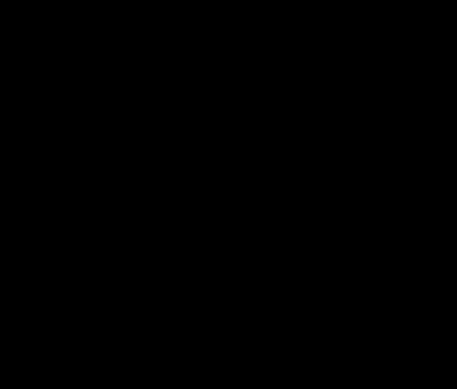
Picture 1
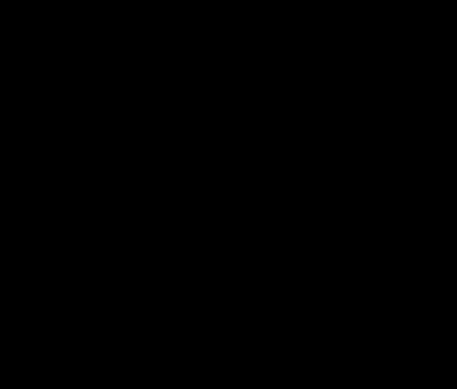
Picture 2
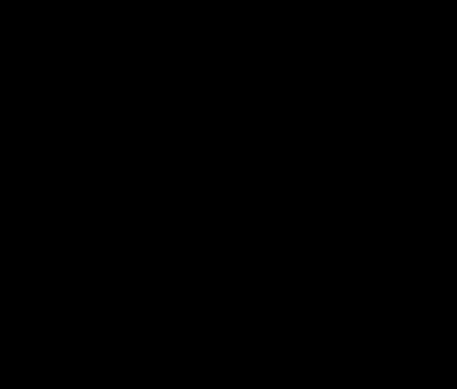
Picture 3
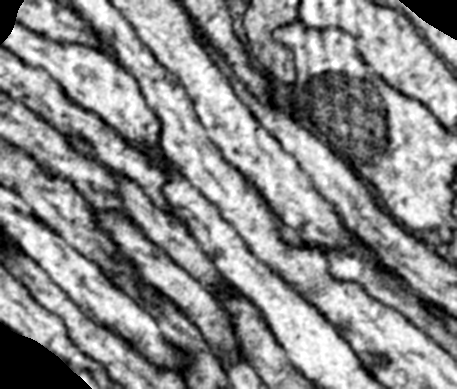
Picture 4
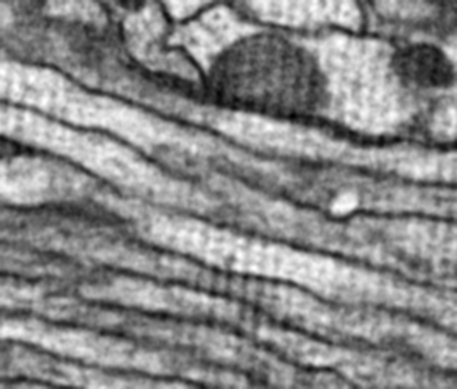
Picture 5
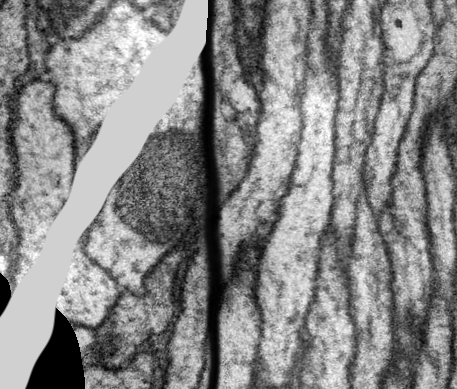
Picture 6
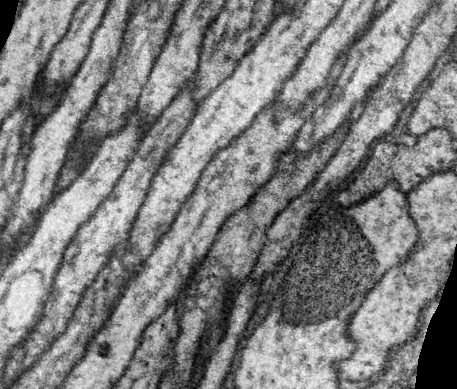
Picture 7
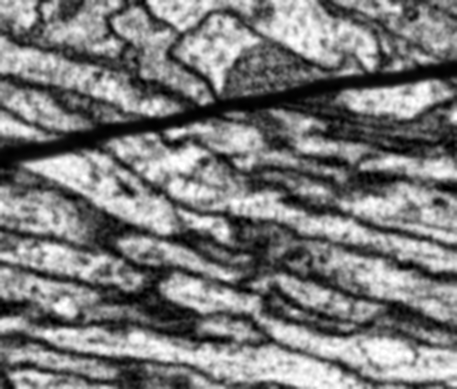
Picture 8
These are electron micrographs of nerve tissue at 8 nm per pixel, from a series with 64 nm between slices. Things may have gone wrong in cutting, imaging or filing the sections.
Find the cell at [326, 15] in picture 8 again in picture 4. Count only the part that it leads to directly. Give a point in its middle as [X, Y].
[390, 45]

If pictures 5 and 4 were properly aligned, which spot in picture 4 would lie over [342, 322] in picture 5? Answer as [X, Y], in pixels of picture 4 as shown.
[282, 367]

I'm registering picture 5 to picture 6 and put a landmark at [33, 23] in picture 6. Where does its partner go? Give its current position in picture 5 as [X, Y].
[421, 33]

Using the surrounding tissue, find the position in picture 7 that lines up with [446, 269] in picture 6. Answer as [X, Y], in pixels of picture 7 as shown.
[91, 66]

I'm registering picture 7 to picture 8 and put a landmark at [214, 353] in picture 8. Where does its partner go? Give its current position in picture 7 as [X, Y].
[68, 136]

